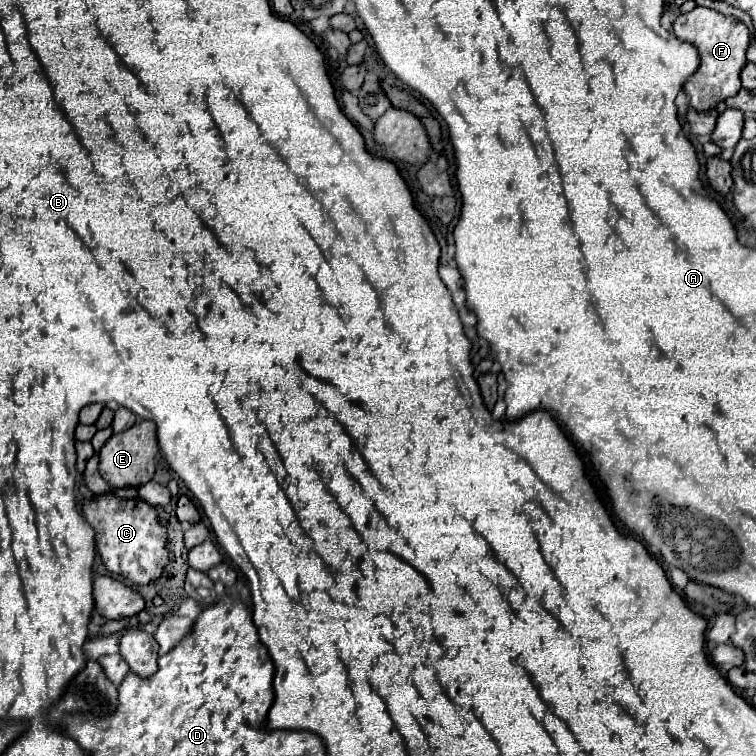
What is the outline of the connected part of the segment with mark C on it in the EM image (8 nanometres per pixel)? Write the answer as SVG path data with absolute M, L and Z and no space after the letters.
M99 494L99 496L93 496L93 498L83 502L83 516L97 530L97 552L111 574L119 574L125 580L133 582L135 586L145 586L163 574L163 568L169 564L167 526L161 524L155 506L151 506L139 498L123 500L123 498L117 498L113 494Z

